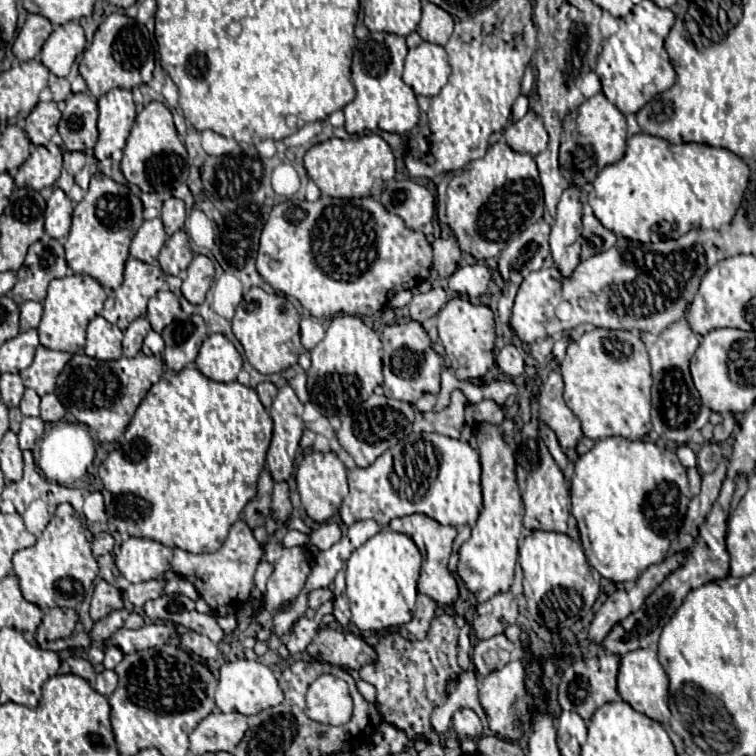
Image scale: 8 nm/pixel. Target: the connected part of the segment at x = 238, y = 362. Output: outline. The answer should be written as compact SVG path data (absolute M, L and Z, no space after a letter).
M210 334L198 352L196 366L206 378L234 382L242 368L242 356L226 336Z

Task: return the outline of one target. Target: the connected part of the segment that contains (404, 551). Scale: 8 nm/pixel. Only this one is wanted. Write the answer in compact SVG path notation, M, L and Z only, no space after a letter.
M388 528L372 536L366 544L356 548L346 562L346 596L350 598L352 622L358 630L380 632L402 626L412 618L418 602L417 582L422 554L410 536L392 532Z

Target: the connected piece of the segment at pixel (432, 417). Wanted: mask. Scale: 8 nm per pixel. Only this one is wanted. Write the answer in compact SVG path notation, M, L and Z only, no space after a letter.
M460 390L452 392L452 400L450 406L446 406L440 412L426 412L424 416L434 424L438 434L446 434L450 438L460 438L460 432L466 424L464 420L464 394Z

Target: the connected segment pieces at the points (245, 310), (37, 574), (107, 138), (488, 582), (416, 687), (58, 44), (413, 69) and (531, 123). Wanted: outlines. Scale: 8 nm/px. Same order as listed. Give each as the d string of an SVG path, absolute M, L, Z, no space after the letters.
M250 288L244 300L238 304L232 318L232 332L244 346L248 362L260 374L278 374L298 364L298 358L306 354L300 342L300 316L294 304L282 294L268 294L262 288Z
M70 504L58 506L38 542L30 548L18 550L12 558L12 564L20 580L24 598L40 608L76 608L84 600L86 592L92 588L94 578L98 576L98 564L90 552L90 540Z
M112 88L108 94L98 98L100 116L97 129L100 132L98 144L94 146L94 156L98 160L108 158L114 150L122 150L130 128L136 118L136 106L130 90Z
M486 424L476 430L476 438L480 444L478 452L482 462L484 510L472 528L470 540L460 546L458 574L466 582L468 590L478 598L478 602L486 602L498 592L508 592L514 582L514 566L518 562L518 536L522 532L522 500L514 476L514 454L506 444L502 430Z
M444 612L432 620L430 632L420 642L412 642L402 638L398 632L390 632L376 646L378 662L368 664L360 670L360 678L370 682L378 690L382 720L404 730L408 738L416 738L432 730L432 710L444 704L448 694L456 688L456 680L460 674L460 668L456 664L458 632L464 624L466 622L462 622L462 618Z
M76 20L56 26L56 30L42 46L42 54L40 54L42 64L54 76L68 76L76 56L84 52L84 44L86 44L84 30Z
M422 42L418 48L408 50L404 62L404 82L418 96L436 96L448 82L448 76L450 64L442 46Z
M528 110L522 120L508 124L504 138L514 152L526 152L530 156L544 152L548 144L548 132L542 126L542 118L532 110Z

